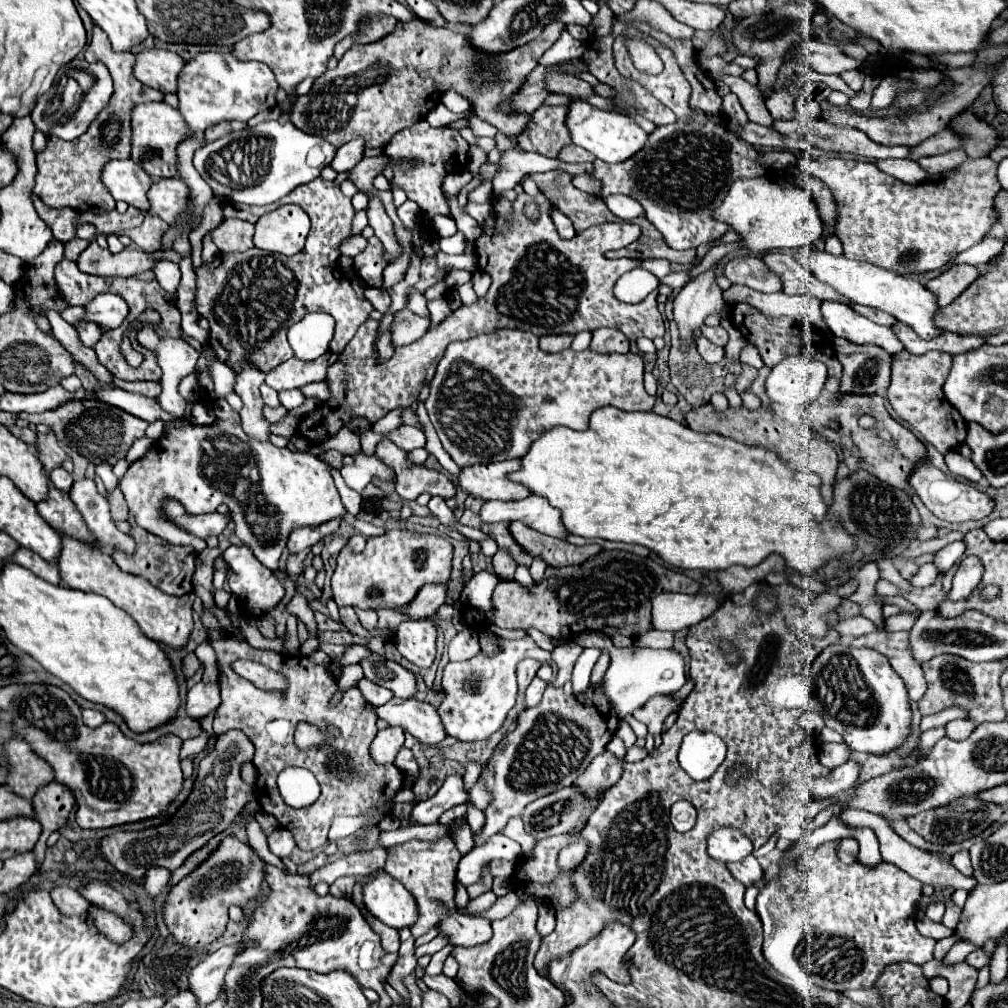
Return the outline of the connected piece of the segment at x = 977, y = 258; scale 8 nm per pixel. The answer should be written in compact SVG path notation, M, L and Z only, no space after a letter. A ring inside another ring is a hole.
M986 240L986 242L980 242L972 248L968 248L966 252L960 252L958 256L954 256L948 266L954 266L954 264L962 264L962 262L968 262L968 264L986 264L992 256L998 254L998 248L1002 248L1002 242L998 240Z

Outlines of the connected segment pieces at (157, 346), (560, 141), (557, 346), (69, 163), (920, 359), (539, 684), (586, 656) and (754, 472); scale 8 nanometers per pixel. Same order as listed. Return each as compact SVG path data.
M146 326L138 332L138 342L156 352L158 364L162 368L162 394L158 396L158 404L172 416L184 416L186 400L178 394L178 384L190 372L194 372L198 362L198 350L194 350L184 340L162 338L154 332L154 328Z
M540 106L534 112L534 122L522 132L518 140L520 148L556 158L558 150L570 142L564 118L566 106Z
M570 334L544 336L544 338L540 338L540 348L544 352L562 352L562 350L568 350L570 348L570 342L572 342L572 336Z
M96 24L92 28L92 38L84 52L84 58L88 62L102 60L108 66L110 76L114 80L114 94L112 94L106 110L102 110L102 114L90 124L88 132L82 134L78 140L66 142L58 136L48 136L46 148L42 152L38 152L38 156L36 156L38 174L36 174L34 192L44 204L54 206L54 208L70 206L78 212L104 214L104 212L114 210L116 200L110 196L108 188L102 184L100 170L112 158L128 158L128 154L130 154L130 110L132 110L132 106L136 106L140 102L162 100L164 94L142 84L138 78L134 78L134 74L132 74L134 54L132 52L114 52L106 32Z
M902 350L894 356L892 362L892 382L888 386L888 402L894 412L916 428L926 442L930 442L940 454L948 454L964 444L966 438L966 420L962 420L960 412L946 400L942 392L942 384L950 372L952 358L946 352L926 352L922 356L914 356Z
M538 676L530 682L530 686L528 686L528 690L526 690L526 706L528 706L528 708L530 708L530 706L536 706L536 704L540 702L540 698L542 698L542 694L544 694L544 688L546 688L546 682L540 680Z
M584 648L584 652L578 656L574 668L572 668L572 686L574 694L582 694L590 688L590 672L600 656L600 650L596 648Z
M614 406L598 408L590 414L590 424L586 430L576 432L566 426L554 426L548 432L544 432L530 450L520 458L520 470L512 472L508 480L520 482L526 488L530 488L532 494L544 496L554 508L562 512L562 524L568 532L586 536L586 538L604 538L604 540L618 540L618 542L630 542L630 544L642 544L656 554L660 554L668 564L678 566L682 570L726 570L734 564L742 566L756 566L772 552L778 552L786 560L786 568L796 570L800 574L814 574L818 568L822 568L826 562L830 562L834 556L844 558L848 552L854 550L856 540L848 532L836 526L832 518L828 518L828 506L820 496L820 490L806 484L800 486L794 472L782 462L774 452L768 452L764 448L756 446L744 446L732 438L718 436L718 434L696 434L688 426L682 426L666 416L654 414L654 412L624 412Z

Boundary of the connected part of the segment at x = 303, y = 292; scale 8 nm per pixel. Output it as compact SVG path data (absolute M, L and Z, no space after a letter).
M322 178L312 180L310 184L302 184L294 188L286 198L281 198L278 207L285 204L300 204L302 210L310 216L312 228L306 240L306 246L302 252L294 256L282 256L282 254L272 254L260 248L250 248L246 252L230 252L230 254L218 254L212 262L204 262L200 268L196 268L196 296L194 296L194 308L200 316L204 316L210 322L210 342L212 348L220 356L220 346L226 352L226 364L236 372L242 362L254 364L260 372L270 372L274 366L280 362L292 358L292 348L286 340L286 332L292 324L300 322L306 314L310 312L324 312L330 314L336 320L334 328L334 338L330 342L329 349L334 354L340 354L344 346L354 338L358 326L368 320L368 314L372 312L372 304L368 300L362 300L354 294L348 276L338 270L336 258L338 254L338 244L350 236L352 232L352 220L354 220L354 206L350 198L346 198L340 188L334 182L326 182Z

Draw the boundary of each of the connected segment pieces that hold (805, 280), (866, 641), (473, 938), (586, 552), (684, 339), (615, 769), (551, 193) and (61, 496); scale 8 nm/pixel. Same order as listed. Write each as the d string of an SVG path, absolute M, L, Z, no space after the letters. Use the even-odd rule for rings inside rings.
M766 252L760 256L760 260L764 260L764 264L770 268L770 272L778 274L786 294L806 294L806 296L814 296L818 300L840 300L840 302L848 304L848 298L838 296L838 292L834 292L834 288L818 282L814 278L814 274L810 270L802 268L792 256L784 254L784 252Z
M874 632L864 634L860 638L852 640L852 646L856 648L872 648L880 654L884 654L892 668L898 672L898 676L904 680L909 698L917 702L927 690L922 666L916 664L914 656L910 656L910 632Z
M460 910L446 912L446 916L434 926L438 934L446 934L454 946L476 946L492 936L490 920L464 914Z
M512 522L510 532L516 538L518 544L522 544L532 556L542 556L546 564L552 566L570 566L570 564L582 564L590 556L598 554L602 548L598 544L586 544L586 546L574 546L562 538L546 536L522 522Z
M712 268L692 278L674 298L674 322L680 332L680 344L690 346L696 330L710 314L720 314L726 302L722 290L714 282Z
M604 750L590 762L586 772L582 772L582 776L574 780L574 784L580 788L580 792L584 792L584 796L594 798L596 792L600 792L602 788L610 788L618 782L618 778L622 776L624 762L624 758L618 758L610 750Z
M564 170L528 174L524 178L532 178L538 184L542 194L574 222L576 232L582 232L592 224L600 224L608 220L614 222L614 214L608 210L604 200L578 190L572 184L572 176Z
M50 486L46 500L36 504L38 514L58 532L74 536L82 542L96 542L94 534L86 528L86 522L74 502L70 500L68 492L60 492L58 488Z

